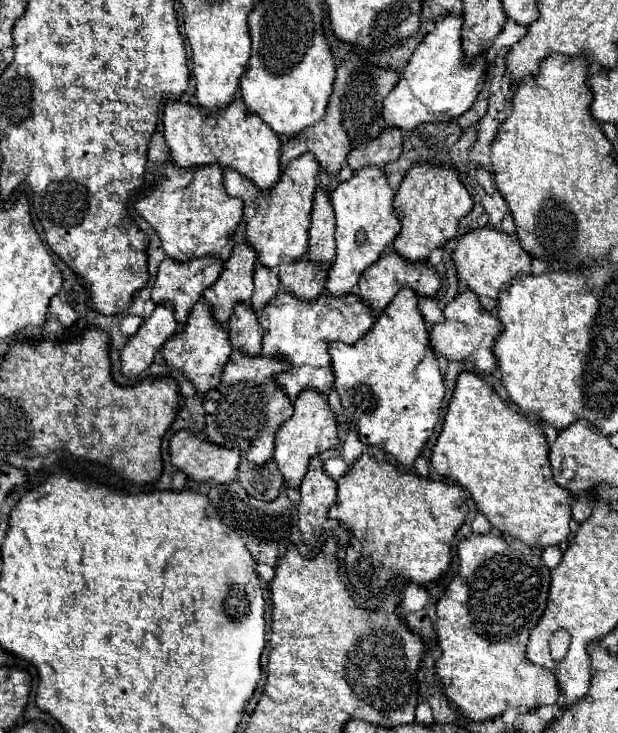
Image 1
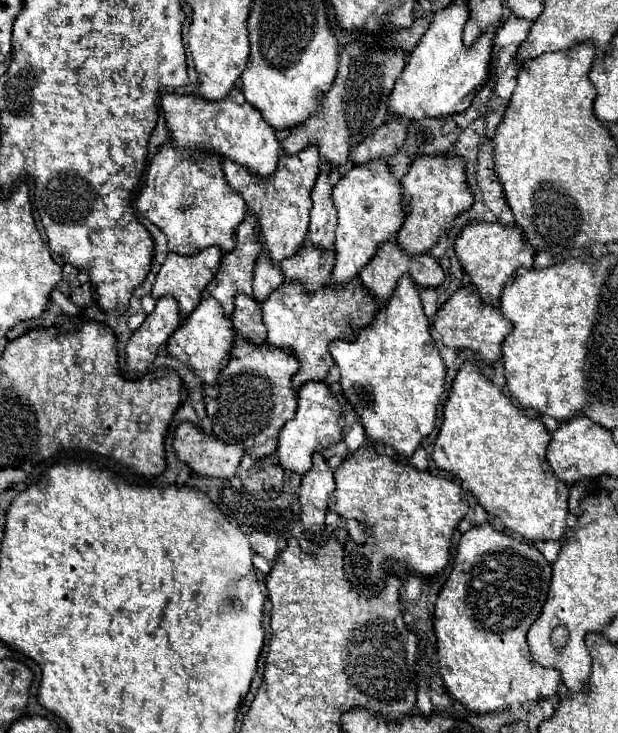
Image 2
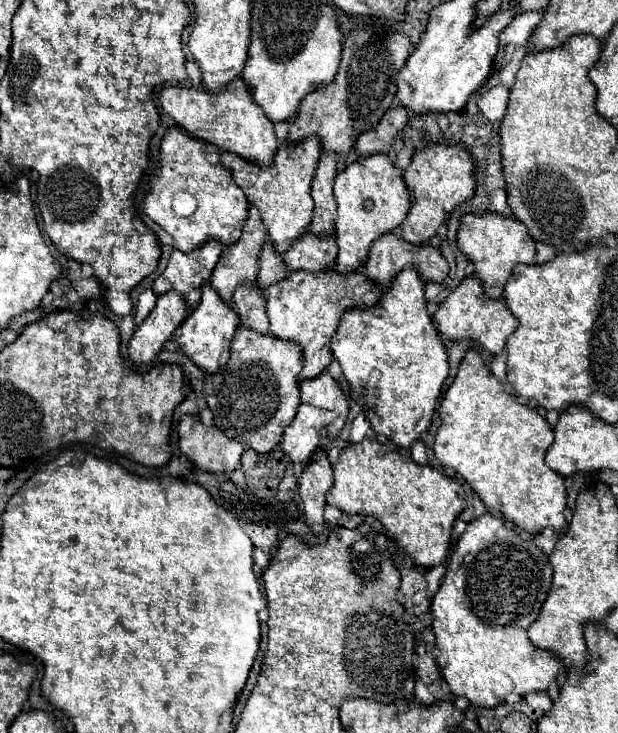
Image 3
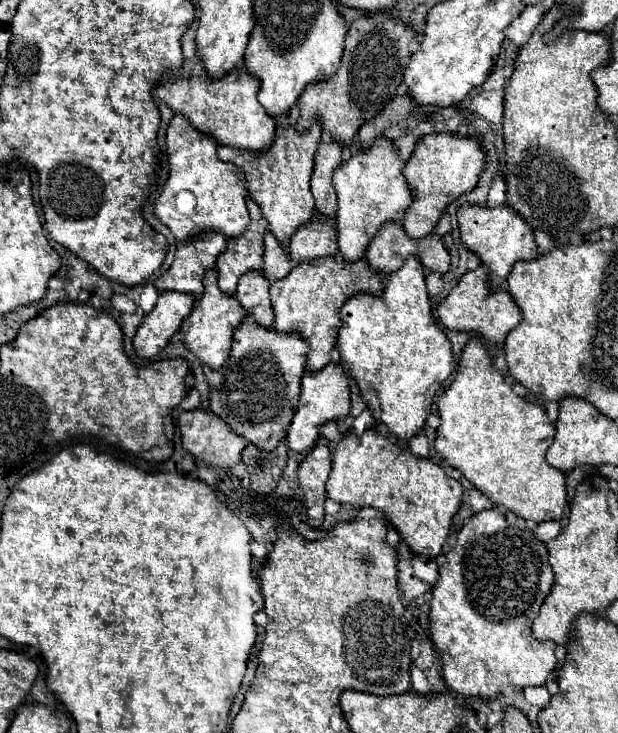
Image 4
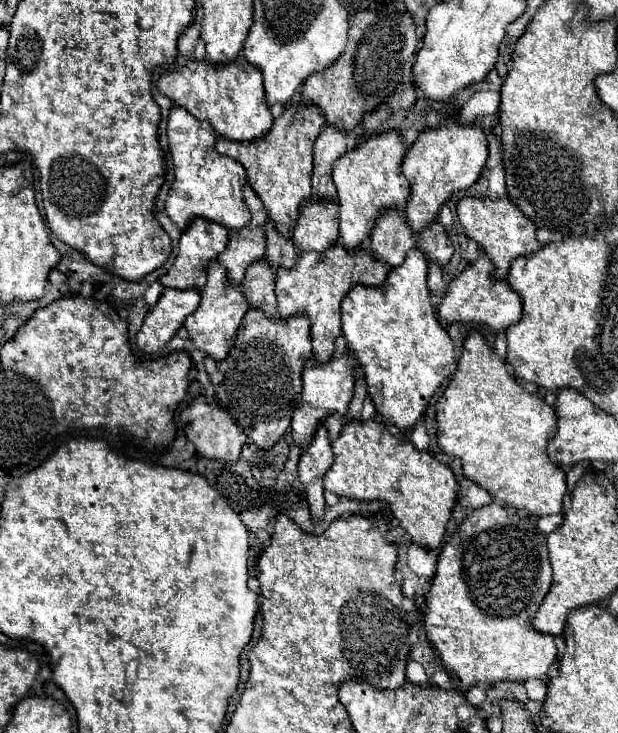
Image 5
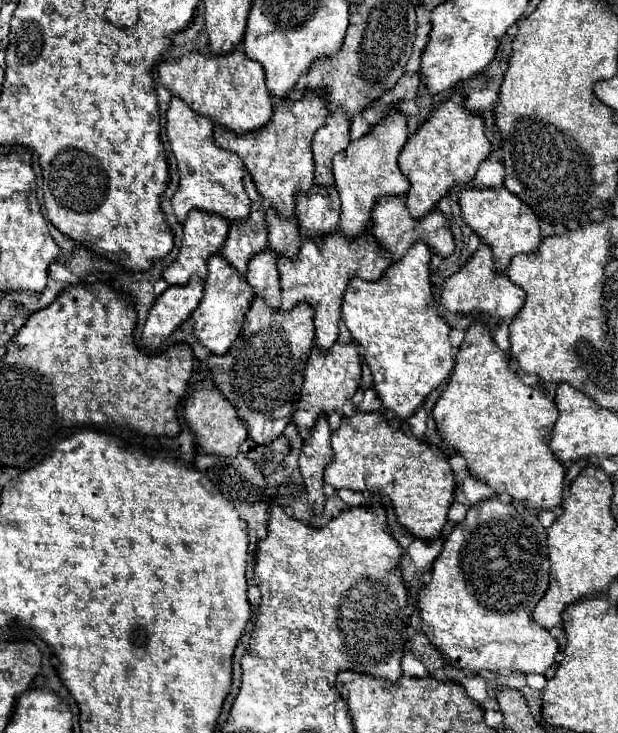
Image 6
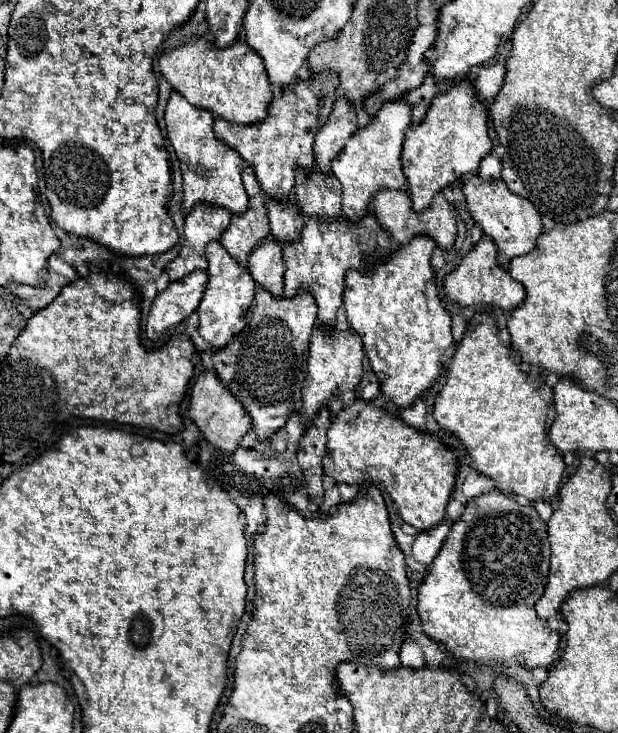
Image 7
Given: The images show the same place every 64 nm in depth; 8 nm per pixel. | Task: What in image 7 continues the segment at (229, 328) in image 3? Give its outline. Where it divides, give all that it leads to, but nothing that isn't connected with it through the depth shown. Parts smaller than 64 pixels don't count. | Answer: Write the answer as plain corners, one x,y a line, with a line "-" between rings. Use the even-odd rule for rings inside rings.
210,242
206,250
208,258
208,284
202,296
202,302
196,310
198,314
198,332
200,336
214,348
222,350
226,344
238,334
246,324
246,312
254,300
256,284
252,282
252,276
246,268
238,266
238,262
232,262
226,250
220,242

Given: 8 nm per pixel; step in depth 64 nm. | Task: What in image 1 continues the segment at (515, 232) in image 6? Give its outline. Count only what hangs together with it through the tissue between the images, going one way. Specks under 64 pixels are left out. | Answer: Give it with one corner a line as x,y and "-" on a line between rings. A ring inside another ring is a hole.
484,226
484,228
476,228
476,230
464,234
458,240
458,246
452,254
452,260
454,260
456,272
458,272
458,280
462,284
466,284
466,288
478,296
480,304
488,312
492,312
498,308
498,294
500,294
502,286
518,276
530,274
532,256
522,250
516,236
508,236
502,230

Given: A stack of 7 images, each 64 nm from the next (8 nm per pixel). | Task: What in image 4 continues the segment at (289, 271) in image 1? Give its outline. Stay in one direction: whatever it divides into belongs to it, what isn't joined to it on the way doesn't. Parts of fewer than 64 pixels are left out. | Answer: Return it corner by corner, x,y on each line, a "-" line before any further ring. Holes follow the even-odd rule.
318,214
312,216
308,224
302,226
292,236
292,242
288,246
288,254
296,264
302,262
314,262
320,258
336,256
338,254
338,242
336,242
336,224
334,220
324,222

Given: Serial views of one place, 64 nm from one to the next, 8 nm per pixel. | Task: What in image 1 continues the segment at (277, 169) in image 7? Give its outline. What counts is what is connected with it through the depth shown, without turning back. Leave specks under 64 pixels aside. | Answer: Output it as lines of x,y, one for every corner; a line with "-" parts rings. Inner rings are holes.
304,154
304,158
296,158
292,166
280,176
278,184
262,192
252,182
242,180
234,170
224,170
224,188
230,196
240,198
244,202
244,224
246,224
246,240
254,248
258,262
266,268
276,268
286,262
296,262
304,258
308,248
308,228
310,228
310,212
314,204
316,192
316,174
320,166
316,166
316,158
312,154

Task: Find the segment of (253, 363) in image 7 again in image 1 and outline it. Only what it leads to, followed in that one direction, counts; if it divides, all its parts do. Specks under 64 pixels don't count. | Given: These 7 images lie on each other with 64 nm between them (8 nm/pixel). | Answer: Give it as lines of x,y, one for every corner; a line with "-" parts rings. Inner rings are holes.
234,350
222,372
220,384
204,396
206,438
218,446
242,450
244,458
256,466
262,466
272,458
274,434
294,412
288,398
284,398
280,390
268,386
268,374
272,374
272,370
280,370
280,362
268,362
260,356
248,358

